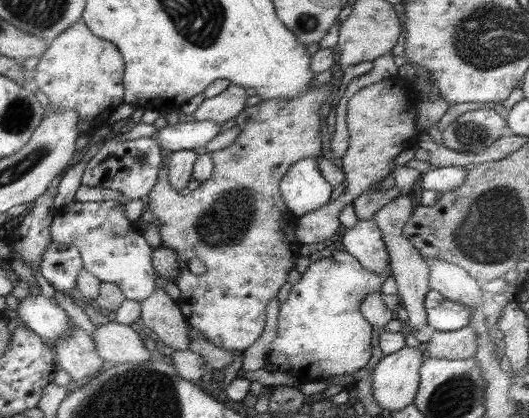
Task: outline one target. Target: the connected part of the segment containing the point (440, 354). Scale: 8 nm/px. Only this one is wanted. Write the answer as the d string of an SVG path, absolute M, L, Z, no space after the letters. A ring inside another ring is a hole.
M470 326L456 331L433 330L428 341L422 346L426 357L440 359L468 359L476 351L476 334Z

